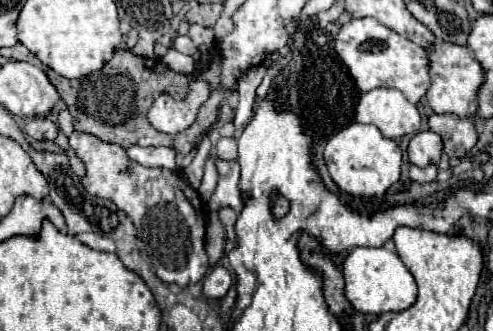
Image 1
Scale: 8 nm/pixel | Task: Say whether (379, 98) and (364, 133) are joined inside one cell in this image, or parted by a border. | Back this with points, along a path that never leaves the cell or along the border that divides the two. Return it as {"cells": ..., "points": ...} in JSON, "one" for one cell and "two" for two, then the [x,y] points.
{"cells":"two","points":[[356,123],[372,124],[373,126],[377,126],[377,128],[379,128],[383,136],[399,140]]}

